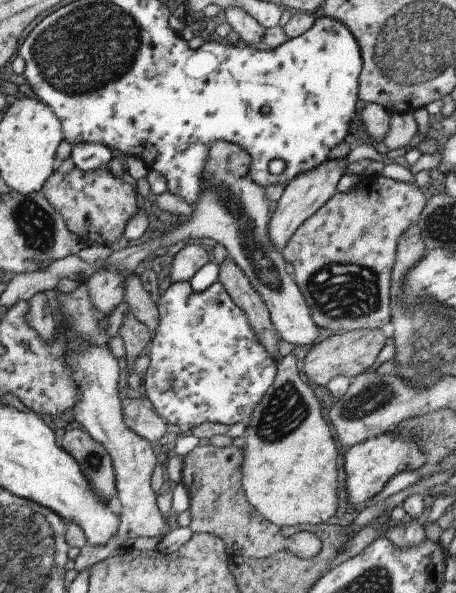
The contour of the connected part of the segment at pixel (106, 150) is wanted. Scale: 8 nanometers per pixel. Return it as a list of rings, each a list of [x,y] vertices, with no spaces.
[[[76,143],[71,150],[75,167],[90,172],[117,164],[113,150],[102,143]]]

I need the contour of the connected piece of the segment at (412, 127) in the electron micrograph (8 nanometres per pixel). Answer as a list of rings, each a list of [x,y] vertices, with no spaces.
[[[391,113],[389,133],[383,140],[383,150],[409,151],[417,140],[418,124],[413,113]]]

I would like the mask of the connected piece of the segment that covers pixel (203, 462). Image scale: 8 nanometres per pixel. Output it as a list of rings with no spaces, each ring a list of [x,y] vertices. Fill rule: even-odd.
[[[231,445],[195,446],[183,458],[182,481],[190,493],[190,527],[194,533],[212,533],[222,539],[230,555],[240,554],[255,559],[272,556],[275,552],[290,549],[304,559],[312,558],[325,550],[323,536],[308,531],[283,534],[280,527],[264,518],[247,499],[243,490],[244,448]]]

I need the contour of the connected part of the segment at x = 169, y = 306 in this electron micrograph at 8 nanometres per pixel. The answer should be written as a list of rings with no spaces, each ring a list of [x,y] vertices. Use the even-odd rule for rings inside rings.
[[[190,281],[172,283],[158,300],[157,309],[159,327],[151,340],[147,354],[149,367],[144,376],[146,396],[156,412],[186,432],[204,422],[236,424],[248,419],[272,386],[278,361],[259,343],[246,313],[230,298],[220,281],[198,292],[194,291]]]

